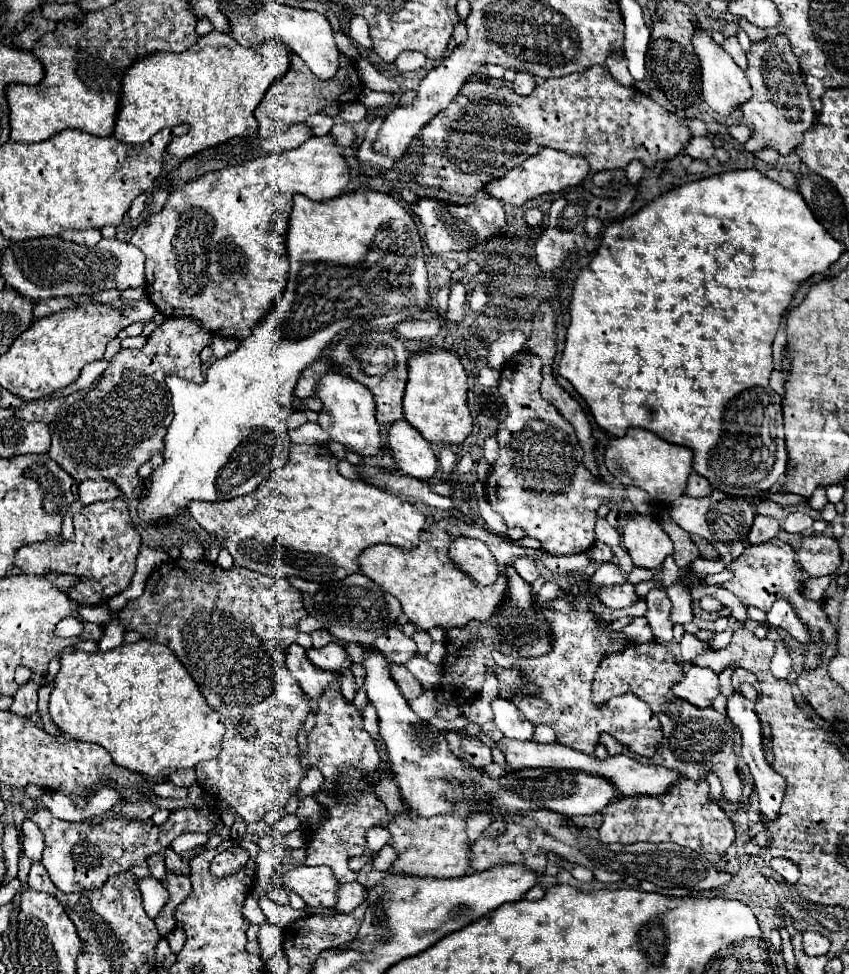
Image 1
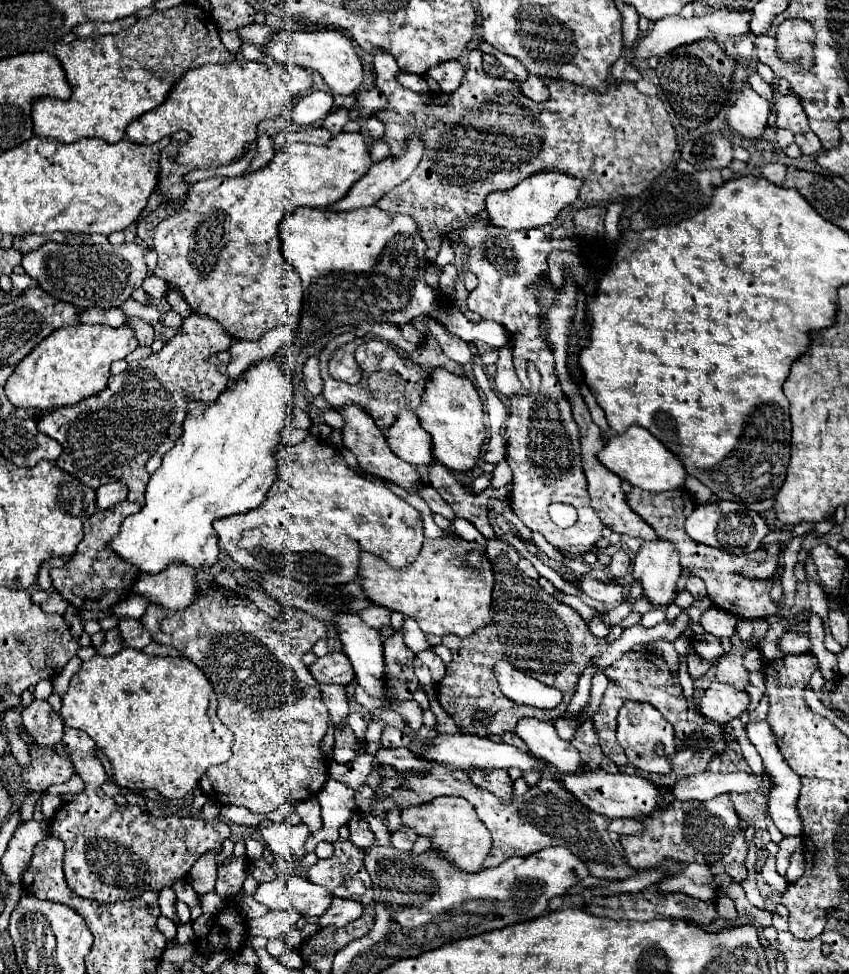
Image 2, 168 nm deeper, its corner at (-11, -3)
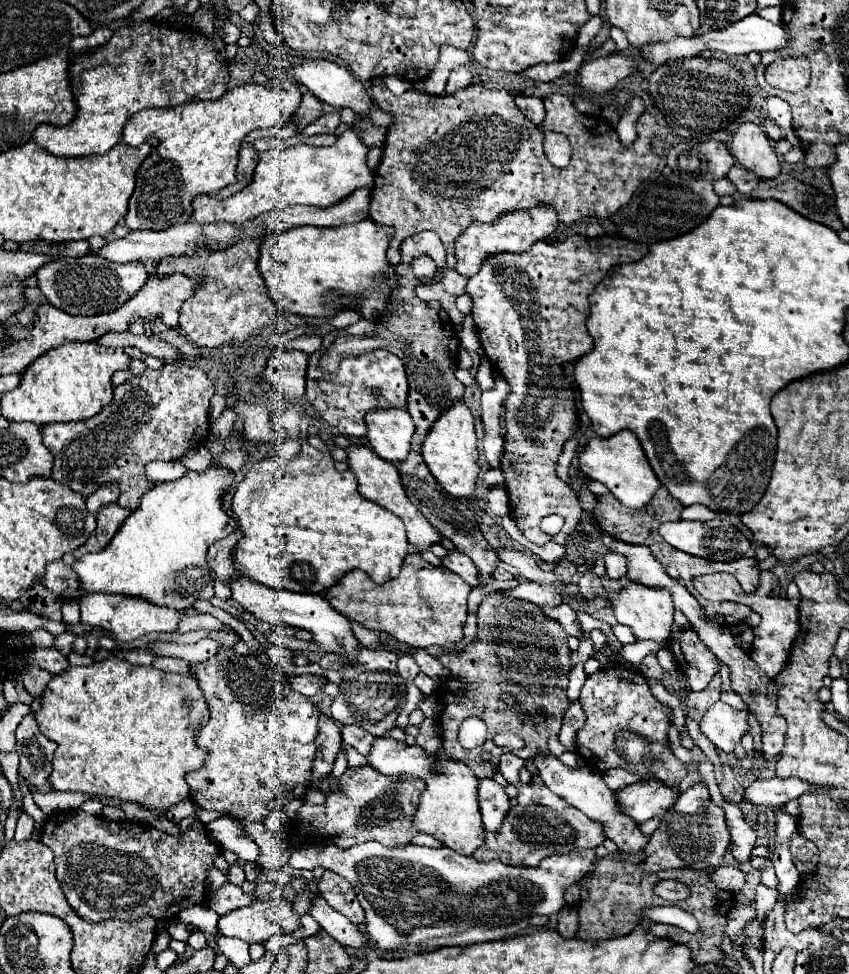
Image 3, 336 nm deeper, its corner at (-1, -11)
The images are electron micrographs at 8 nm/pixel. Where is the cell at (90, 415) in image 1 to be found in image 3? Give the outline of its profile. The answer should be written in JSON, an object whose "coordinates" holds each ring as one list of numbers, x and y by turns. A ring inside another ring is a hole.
{"coordinates":[[166,363,162,371,146,369,138,377,128,379,126,383,114,387,114,397,110,403,106,403,98,415,86,419,86,421,70,421,70,423,48,423,42,425,42,443,50,449,54,455,54,467,52,467,52,479,66,483,72,491,88,497,94,491,98,491,102,485,114,483,120,489,120,505,124,509,134,511,140,503,140,495,152,487,150,481,146,481,144,467,150,461,162,459,162,461,174,461,180,455,184,455,188,449,194,449,204,443,208,437,208,407,210,397,214,395,214,383,208,379,208,375,202,369,178,365,178,363]]}

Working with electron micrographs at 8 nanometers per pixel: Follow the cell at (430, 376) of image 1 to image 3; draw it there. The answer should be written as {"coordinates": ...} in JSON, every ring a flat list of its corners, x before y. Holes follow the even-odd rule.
{"coordinates":[[456,401,448,407,432,425,422,443,422,457,428,469,434,473,436,481,454,497,470,497,474,491,474,483,478,479,480,463,478,463,478,439,474,431,474,417,470,409]]}

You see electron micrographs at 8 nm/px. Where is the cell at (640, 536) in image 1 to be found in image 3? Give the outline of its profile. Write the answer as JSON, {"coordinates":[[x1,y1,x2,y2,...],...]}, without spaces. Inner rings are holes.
{"coordinates":[[628,583,628,587,618,589,618,591,598,591,598,595,606,597,612,601,614,616,618,623,628,625,636,639,652,639,652,641,666,641,670,639,670,629,672,629,672,597,666,589,654,589,642,583]]}

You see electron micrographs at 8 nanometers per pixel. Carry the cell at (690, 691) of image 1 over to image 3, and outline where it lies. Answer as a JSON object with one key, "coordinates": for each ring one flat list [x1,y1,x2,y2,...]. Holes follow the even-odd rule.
{"coordinates":[[718,699,706,709,700,721,700,731,716,745,716,749,732,751,748,731,748,713]]}

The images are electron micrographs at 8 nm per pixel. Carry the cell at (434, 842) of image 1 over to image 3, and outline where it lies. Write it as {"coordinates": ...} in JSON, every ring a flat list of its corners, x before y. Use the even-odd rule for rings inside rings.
{"coordinates":[[442,747,438,751,438,757,440,757,440,775,426,781,426,791,422,793,416,815,412,817,412,825,420,833,428,833,434,839,438,839,442,845,462,855,472,855,476,847,482,845,482,831,484,831,476,797,478,777,462,761,450,759]]}

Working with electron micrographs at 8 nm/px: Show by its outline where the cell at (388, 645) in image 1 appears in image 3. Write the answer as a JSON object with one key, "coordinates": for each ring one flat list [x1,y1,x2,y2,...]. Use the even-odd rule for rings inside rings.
{"coordinates":[[362,649,358,655,358,663,354,667,342,667,342,659,334,653,324,653,318,665,322,669,340,669,344,673,344,681,340,683,340,695,334,699,330,715,344,723,344,725,366,725,364,729,372,735,384,735,394,727,396,715,402,711,402,705,406,701,406,683,398,675,396,669,398,657,388,649]]}

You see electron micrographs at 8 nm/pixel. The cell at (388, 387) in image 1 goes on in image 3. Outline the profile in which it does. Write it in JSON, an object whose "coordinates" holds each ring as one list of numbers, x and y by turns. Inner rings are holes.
{"coordinates":[[376,349,374,353,364,353,358,357,346,357,340,361,336,375,328,375,318,369,318,355,310,357,308,377,306,377,306,399,316,409,316,413,342,435,364,437,366,435,366,413,376,409,406,409,408,405,408,377,404,363,390,355,390,351]]}

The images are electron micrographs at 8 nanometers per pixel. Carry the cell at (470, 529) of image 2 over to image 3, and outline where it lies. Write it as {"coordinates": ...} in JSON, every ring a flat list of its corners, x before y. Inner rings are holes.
{"coordinates":[[454,547,454,549,448,551,448,555,442,557,440,561,442,561,442,565,444,565,446,569,450,569,450,571,462,575,472,587,476,587,476,575,478,575,476,565,474,565,472,559,470,559,468,555,464,555,460,549]]}

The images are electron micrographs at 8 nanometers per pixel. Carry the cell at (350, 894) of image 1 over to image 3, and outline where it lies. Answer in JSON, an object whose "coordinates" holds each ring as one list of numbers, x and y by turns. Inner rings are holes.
{"coordinates":[[304,915,304,917,302,917,302,927,300,927,298,931,294,931,294,943,296,943,296,941,304,941,304,939,316,935,320,929,322,929,322,927,320,927,310,915]]}

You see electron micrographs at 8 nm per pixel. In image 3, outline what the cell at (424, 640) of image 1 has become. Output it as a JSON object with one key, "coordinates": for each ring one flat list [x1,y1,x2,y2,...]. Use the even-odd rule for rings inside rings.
{"coordinates":[[418,673,418,675,416,675,416,679,414,679,414,683,420,687,420,691,422,691,424,695,430,695,430,693,434,691,436,679,432,679,432,677,424,675,424,673]]}

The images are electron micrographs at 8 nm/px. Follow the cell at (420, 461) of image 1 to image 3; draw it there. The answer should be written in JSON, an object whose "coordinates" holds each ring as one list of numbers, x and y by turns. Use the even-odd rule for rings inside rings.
{"coordinates":[[382,409,366,415,370,447,390,463,402,463,410,451,414,423,404,409]]}

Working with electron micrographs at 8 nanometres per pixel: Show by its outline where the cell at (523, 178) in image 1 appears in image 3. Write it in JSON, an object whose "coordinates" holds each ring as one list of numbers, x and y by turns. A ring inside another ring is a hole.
{"coordinates":[[534,205,530,209,506,211,492,223,474,221,462,233,462,237,458,237,458,243,456,243,456,259,458,259,456,271,466,275,466,277,472,277,472,275,478,273,478,269,482,265,480,261,486,259,486,255,494,255,494,253,502,253,502,251,528,251,532,247,532,243,550,237,556,227,558,227,556,209,548,207,548,205]]}

